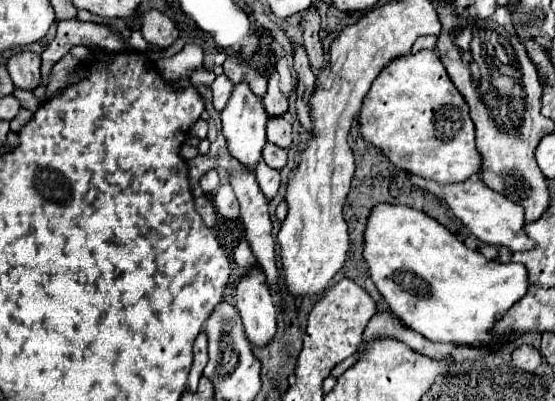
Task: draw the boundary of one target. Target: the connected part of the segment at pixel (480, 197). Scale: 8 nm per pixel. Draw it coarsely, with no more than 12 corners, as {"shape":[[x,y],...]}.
{"shape":[[478,175],[410,181],[446,201],[484,243],[528,251],[524,209]]}

